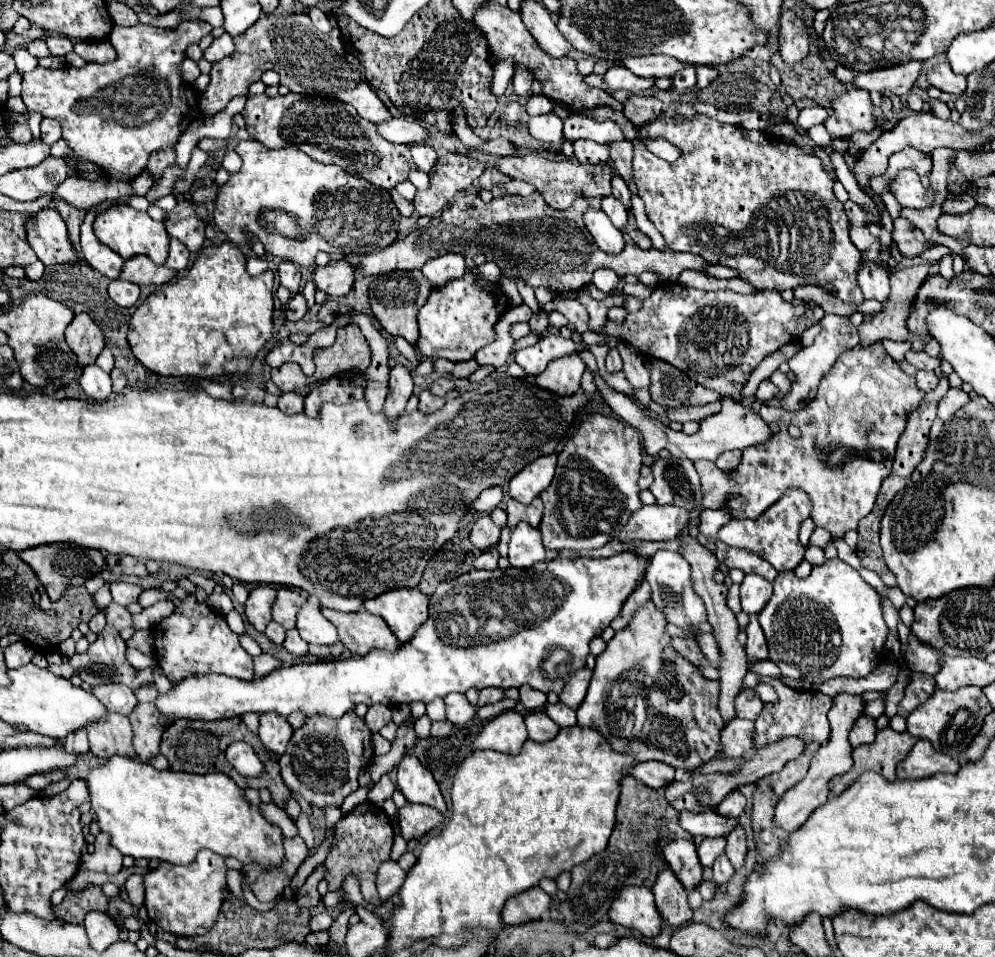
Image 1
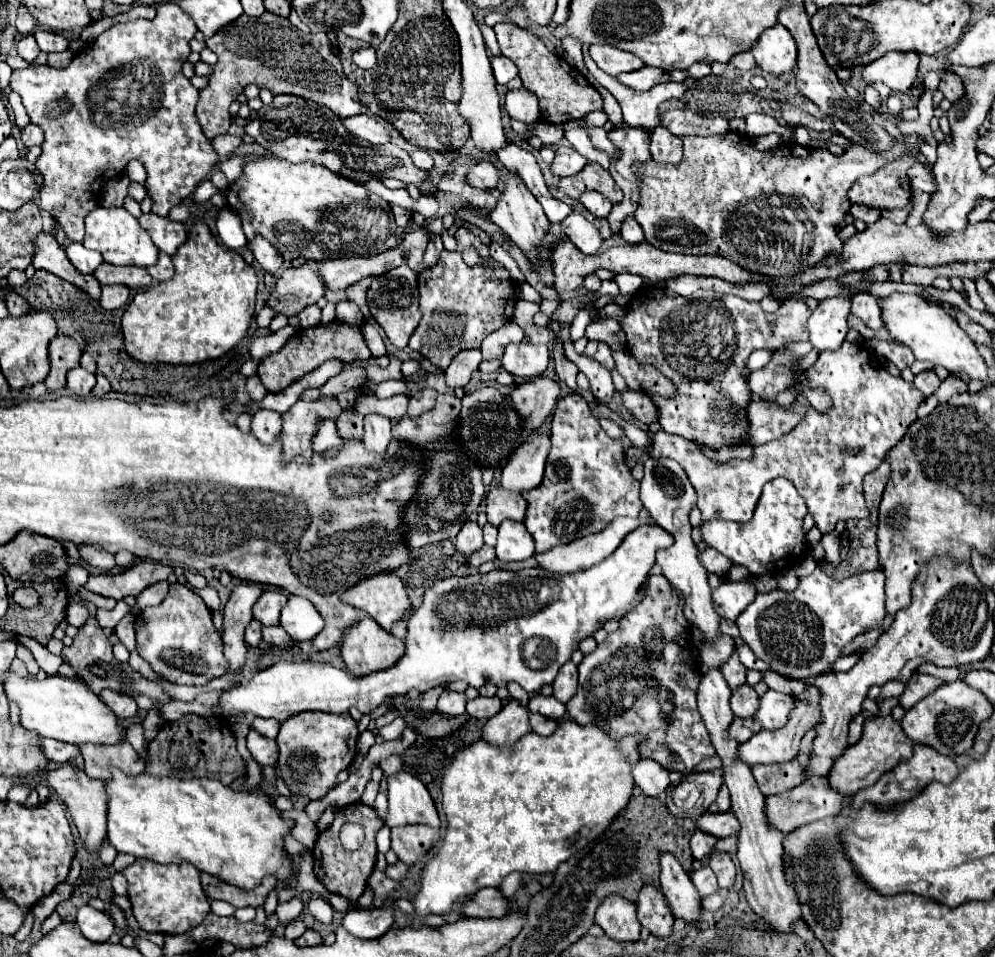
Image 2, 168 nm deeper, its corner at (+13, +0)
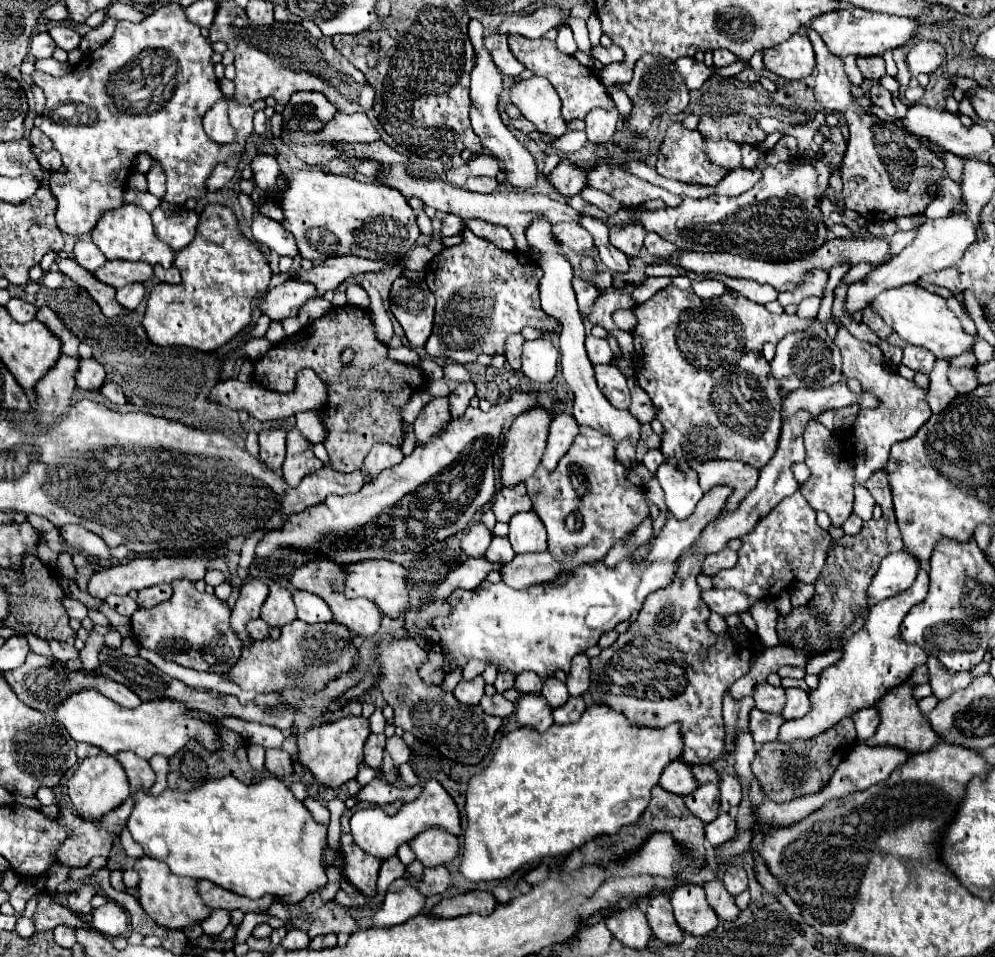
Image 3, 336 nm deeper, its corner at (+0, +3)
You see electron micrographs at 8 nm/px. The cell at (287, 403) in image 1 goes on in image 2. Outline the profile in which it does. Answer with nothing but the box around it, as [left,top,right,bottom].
[251,409,281,443]

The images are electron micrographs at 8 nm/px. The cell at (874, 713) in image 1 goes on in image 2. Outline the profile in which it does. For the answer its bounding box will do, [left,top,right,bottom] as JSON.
[876,681,905,703]

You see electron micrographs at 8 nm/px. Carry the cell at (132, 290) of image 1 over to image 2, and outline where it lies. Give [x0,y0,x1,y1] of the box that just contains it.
[99,285,129,311]

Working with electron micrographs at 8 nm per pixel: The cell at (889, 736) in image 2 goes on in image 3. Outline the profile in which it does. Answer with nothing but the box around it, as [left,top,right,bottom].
[866,682,940,754]

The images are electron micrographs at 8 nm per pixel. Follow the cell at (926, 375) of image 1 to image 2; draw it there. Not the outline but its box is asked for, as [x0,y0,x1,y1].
[913,371,941,397]

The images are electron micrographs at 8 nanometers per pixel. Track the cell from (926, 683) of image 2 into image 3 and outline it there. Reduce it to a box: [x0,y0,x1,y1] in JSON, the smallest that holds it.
[926,658,972,700]

